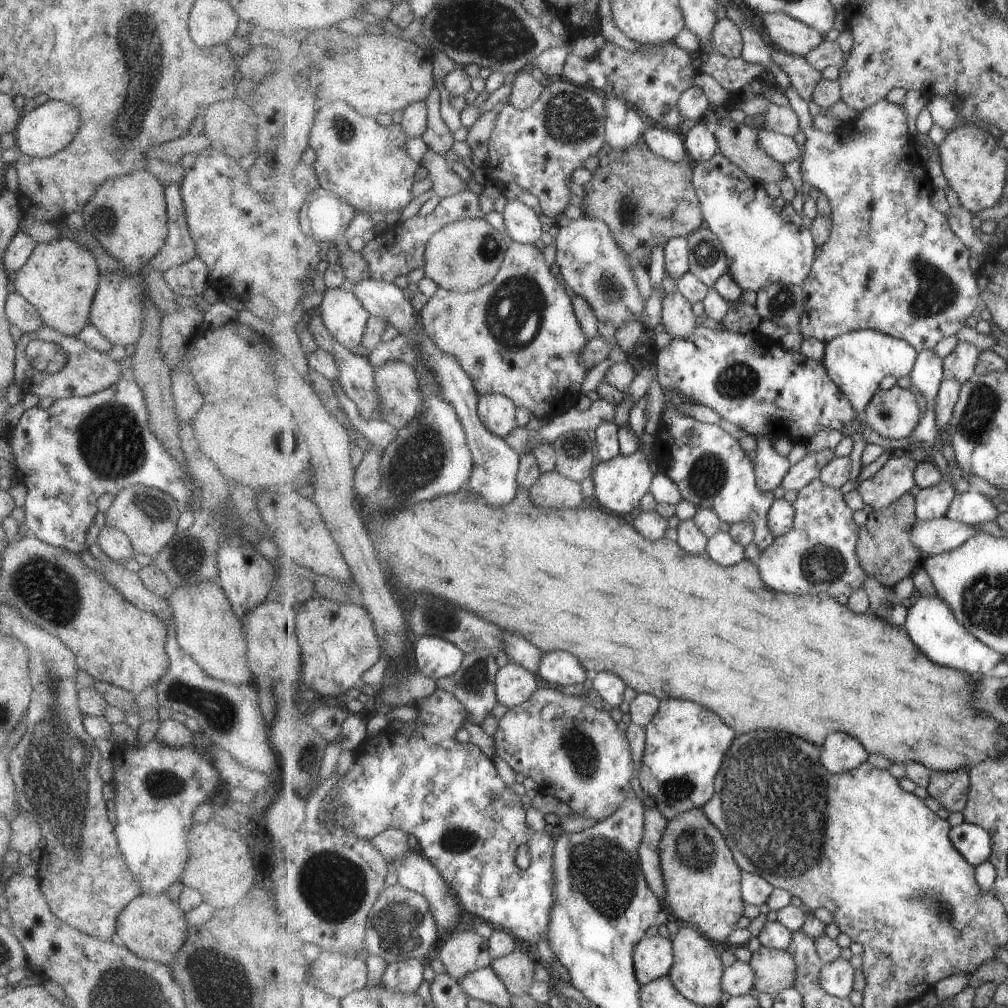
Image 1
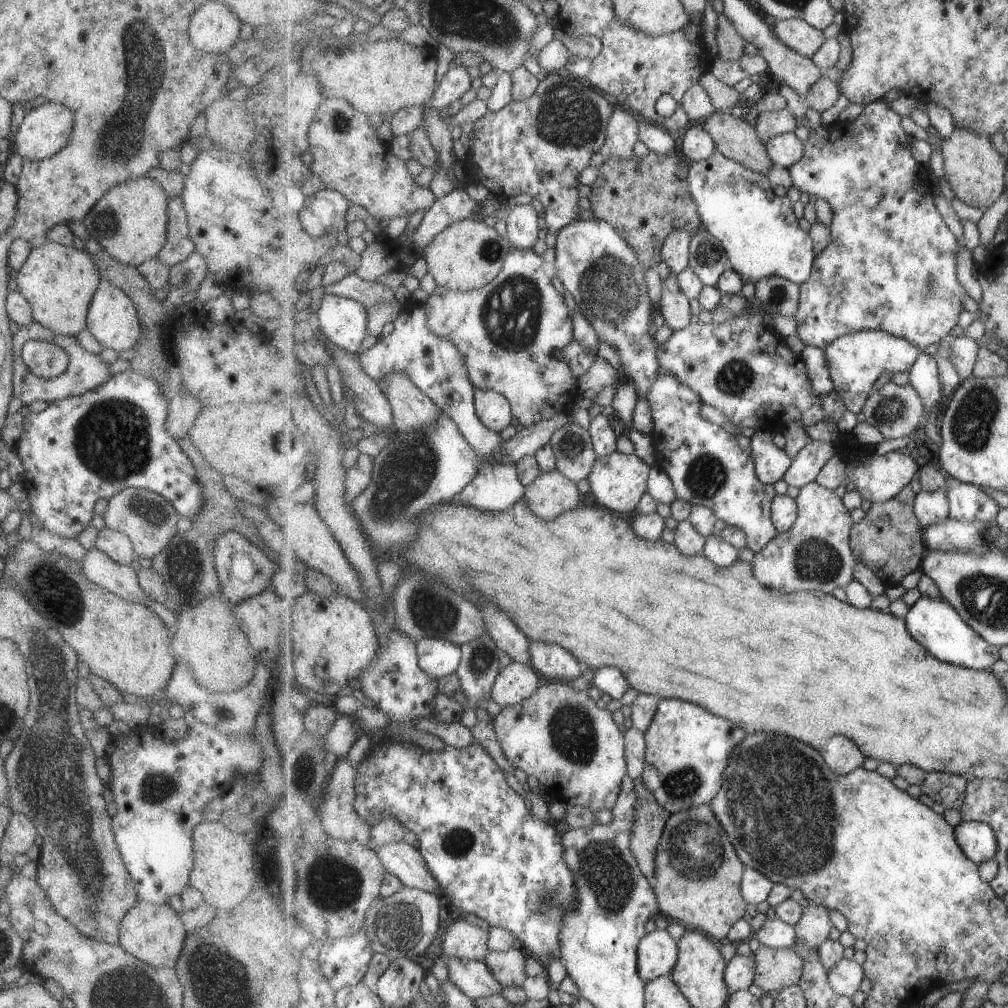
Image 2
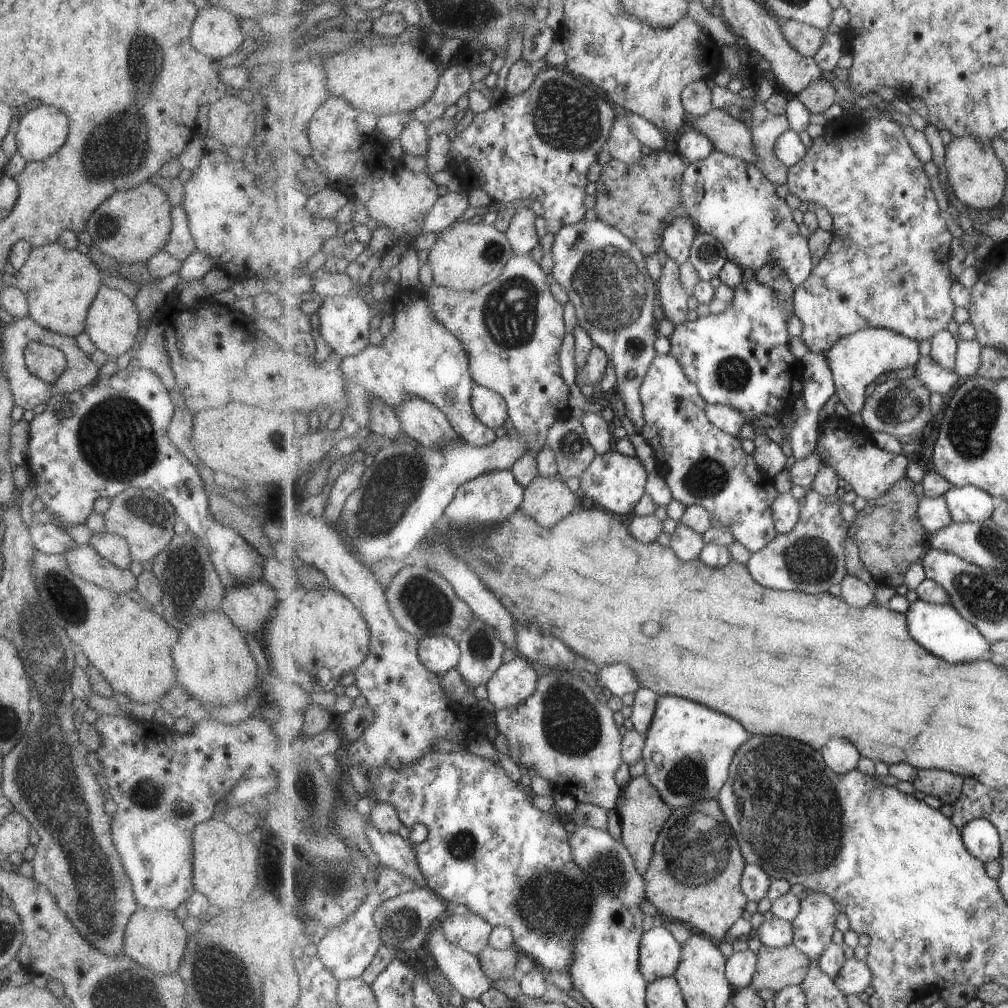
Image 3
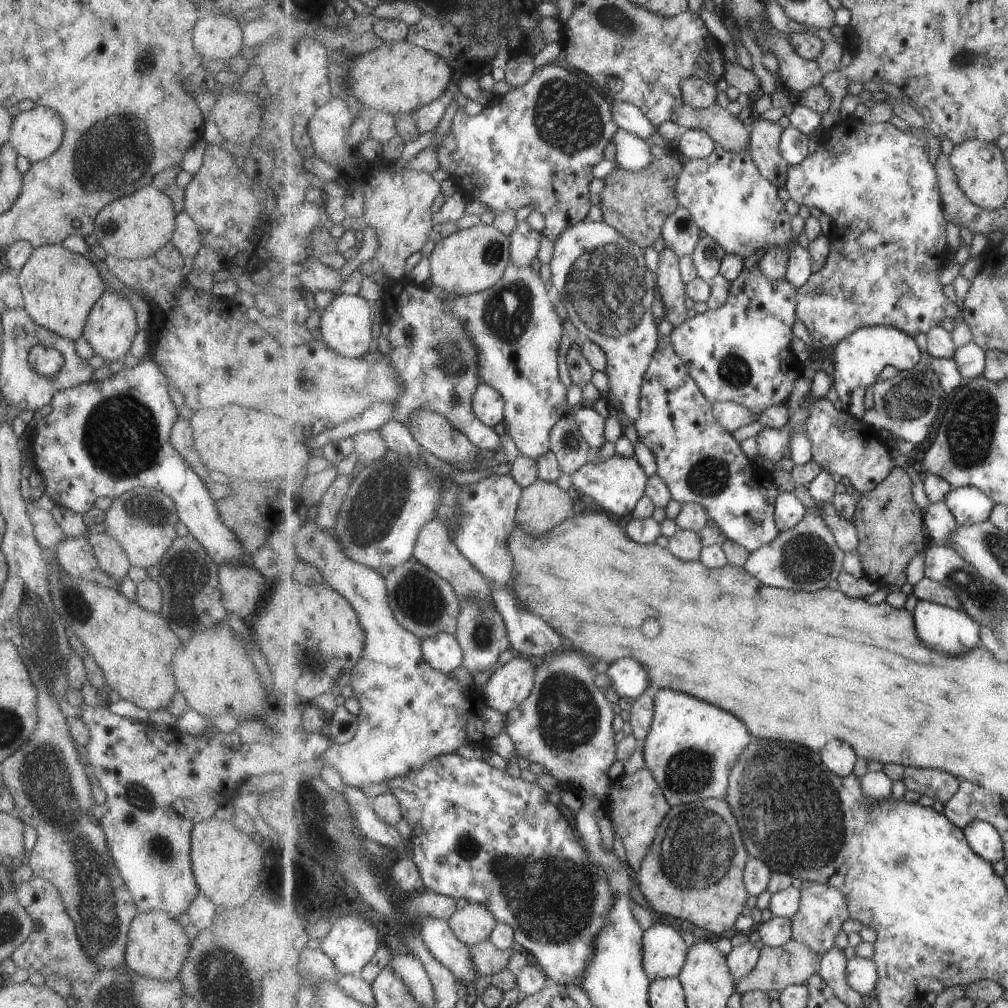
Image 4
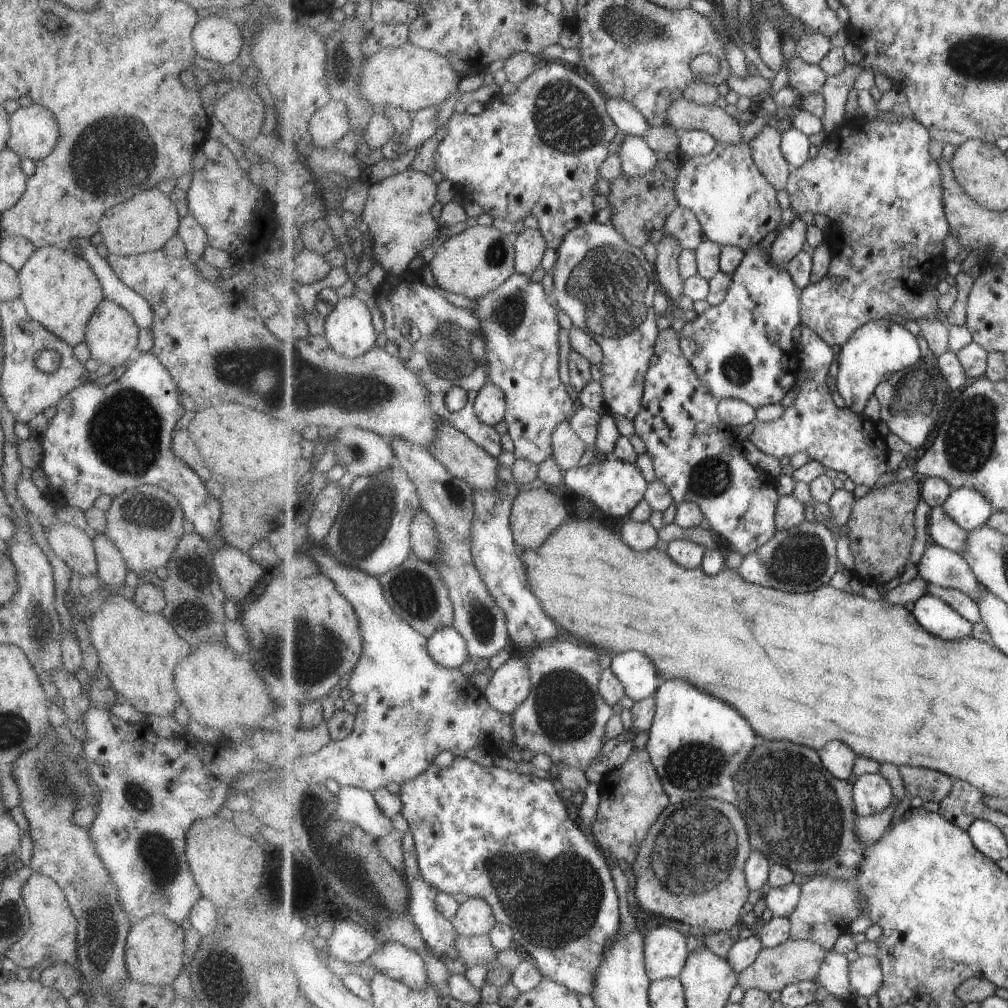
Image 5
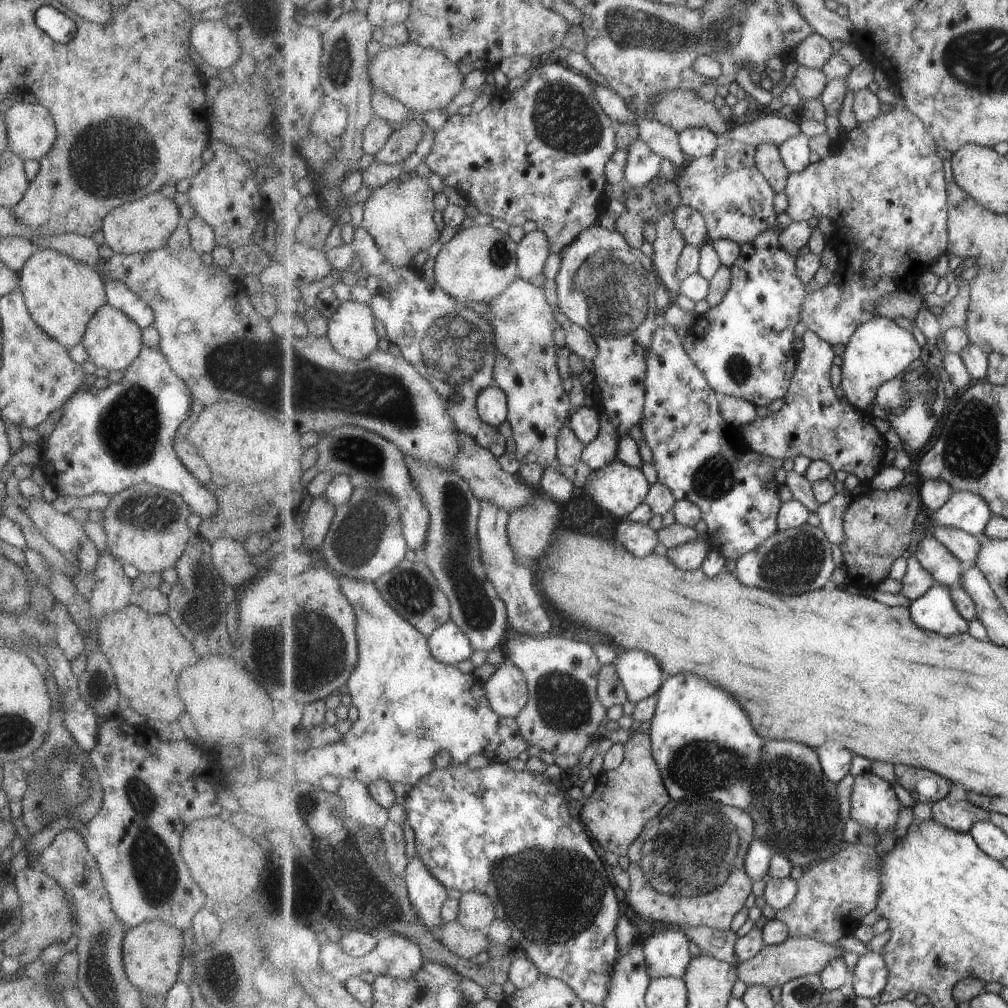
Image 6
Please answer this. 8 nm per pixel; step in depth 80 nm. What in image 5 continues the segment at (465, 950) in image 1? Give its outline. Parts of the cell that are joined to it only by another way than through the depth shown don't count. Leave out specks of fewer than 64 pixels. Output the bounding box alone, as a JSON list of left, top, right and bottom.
[452,897,499,937]

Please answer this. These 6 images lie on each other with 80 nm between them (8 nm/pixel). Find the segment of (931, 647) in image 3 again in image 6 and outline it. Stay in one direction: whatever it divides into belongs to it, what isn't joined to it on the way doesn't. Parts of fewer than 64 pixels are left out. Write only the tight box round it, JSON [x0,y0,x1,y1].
[910,584,969,636]

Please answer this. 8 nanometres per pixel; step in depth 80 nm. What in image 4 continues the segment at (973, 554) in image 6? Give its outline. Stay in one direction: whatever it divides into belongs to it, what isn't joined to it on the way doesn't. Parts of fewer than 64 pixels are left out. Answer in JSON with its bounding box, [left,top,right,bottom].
[924,500,959,544]

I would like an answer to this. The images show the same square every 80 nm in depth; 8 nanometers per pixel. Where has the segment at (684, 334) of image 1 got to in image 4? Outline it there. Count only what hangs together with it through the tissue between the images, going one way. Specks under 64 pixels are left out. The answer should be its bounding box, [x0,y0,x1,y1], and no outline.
[657,247,689,328]

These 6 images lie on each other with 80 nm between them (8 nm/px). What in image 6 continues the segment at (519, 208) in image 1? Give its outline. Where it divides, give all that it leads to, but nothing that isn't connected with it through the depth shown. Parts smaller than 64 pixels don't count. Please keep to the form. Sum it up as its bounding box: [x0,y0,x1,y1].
[518,228,550,280]

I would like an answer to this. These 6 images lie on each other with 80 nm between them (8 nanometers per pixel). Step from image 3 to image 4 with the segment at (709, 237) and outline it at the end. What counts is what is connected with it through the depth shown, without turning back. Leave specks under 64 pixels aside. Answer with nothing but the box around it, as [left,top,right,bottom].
[691,234,727,282]

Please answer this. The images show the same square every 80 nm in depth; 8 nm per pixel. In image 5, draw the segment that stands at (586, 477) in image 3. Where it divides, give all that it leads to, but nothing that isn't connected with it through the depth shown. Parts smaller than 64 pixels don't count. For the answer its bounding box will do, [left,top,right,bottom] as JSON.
[565,458,649,518]

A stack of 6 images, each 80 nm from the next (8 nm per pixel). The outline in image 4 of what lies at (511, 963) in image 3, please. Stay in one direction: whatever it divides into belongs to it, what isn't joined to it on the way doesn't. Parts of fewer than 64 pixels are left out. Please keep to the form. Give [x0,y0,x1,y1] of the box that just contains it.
[470,939,513,979]

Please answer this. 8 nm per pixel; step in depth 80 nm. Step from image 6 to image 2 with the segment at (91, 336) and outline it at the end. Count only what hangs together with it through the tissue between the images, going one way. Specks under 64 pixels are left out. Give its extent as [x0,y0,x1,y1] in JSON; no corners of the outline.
[86,278,141,353]

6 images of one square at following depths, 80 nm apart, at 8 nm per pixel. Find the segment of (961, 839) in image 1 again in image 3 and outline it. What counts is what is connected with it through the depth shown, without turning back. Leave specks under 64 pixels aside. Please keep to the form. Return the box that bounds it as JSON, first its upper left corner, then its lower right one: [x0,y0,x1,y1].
[962,819,1002,863]

